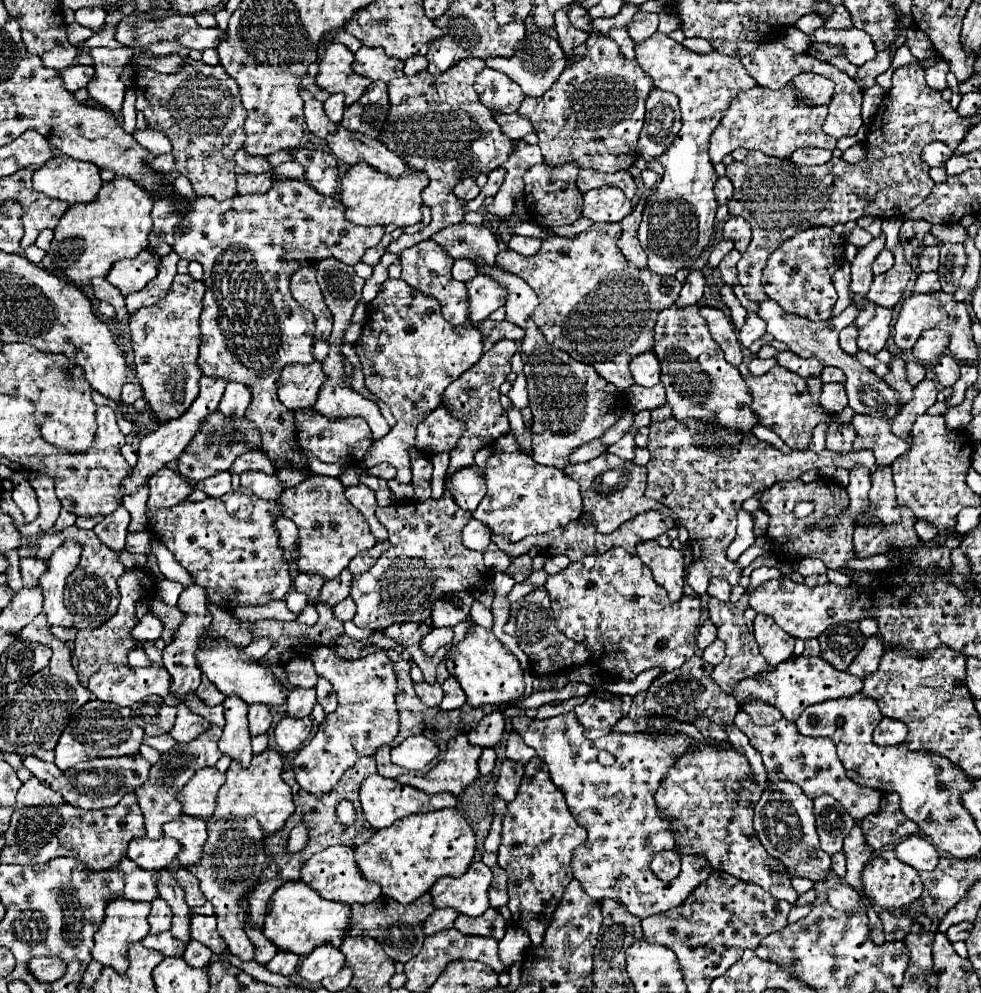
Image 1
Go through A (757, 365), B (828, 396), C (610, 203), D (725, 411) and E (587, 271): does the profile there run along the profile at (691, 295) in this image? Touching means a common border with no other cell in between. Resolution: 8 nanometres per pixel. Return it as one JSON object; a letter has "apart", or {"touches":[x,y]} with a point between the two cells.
{"A":"apart","B":"apart","C":"apart","D":{"touches":[686,306]},"E":{"touches":[678,294]}}

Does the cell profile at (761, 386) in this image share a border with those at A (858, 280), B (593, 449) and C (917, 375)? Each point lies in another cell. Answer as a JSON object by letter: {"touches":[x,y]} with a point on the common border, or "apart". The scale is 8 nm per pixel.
{"A":"apart","B":"apart","C":"apart"}

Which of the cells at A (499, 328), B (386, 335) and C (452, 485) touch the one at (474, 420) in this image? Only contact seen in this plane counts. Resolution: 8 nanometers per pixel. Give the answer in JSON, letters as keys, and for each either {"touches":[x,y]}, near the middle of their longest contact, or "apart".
{"A":{"touches":[500,340]},"B":{"touches":[457,378]},"C":{"touches":[460,468]}}

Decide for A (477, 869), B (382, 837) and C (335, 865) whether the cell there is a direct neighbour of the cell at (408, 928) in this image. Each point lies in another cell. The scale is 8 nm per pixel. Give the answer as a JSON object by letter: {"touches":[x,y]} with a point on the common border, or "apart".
{"A":{"touches":[431,900]},"B":{"touches":[402,902]},"C":{"touches":[367,903]}}

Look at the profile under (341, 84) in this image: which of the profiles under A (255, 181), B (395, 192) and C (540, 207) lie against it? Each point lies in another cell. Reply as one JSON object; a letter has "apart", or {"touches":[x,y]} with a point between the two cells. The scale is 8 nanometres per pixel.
{"A":"apart","B":"apart","C":"apart"}

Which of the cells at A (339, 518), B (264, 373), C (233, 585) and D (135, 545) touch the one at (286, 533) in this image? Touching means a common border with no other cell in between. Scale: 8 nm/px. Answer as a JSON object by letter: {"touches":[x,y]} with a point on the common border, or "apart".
{"A":{"touches":[298,535]},"B":"apart","C":{"touches":[278,540]},"D":"apart"}

